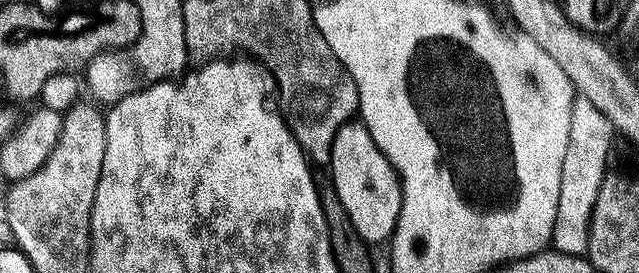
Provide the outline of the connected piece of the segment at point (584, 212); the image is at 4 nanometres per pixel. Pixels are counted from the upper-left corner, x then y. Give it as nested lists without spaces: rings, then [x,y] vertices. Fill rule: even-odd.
[[[577,96],[572,105],[570,143],[566,147],[566,159],[562,163],[562,187],[552,232],[552,245],[557,253],[579,257],[588,252],[590,215],[598,199],[598,187],[606,172],[604,164],[608,161],[612,137],[614,138],[614,133],[606,115],[602,115],[602,111],[598,111],[598,107],[590,103],[590,99]]]

